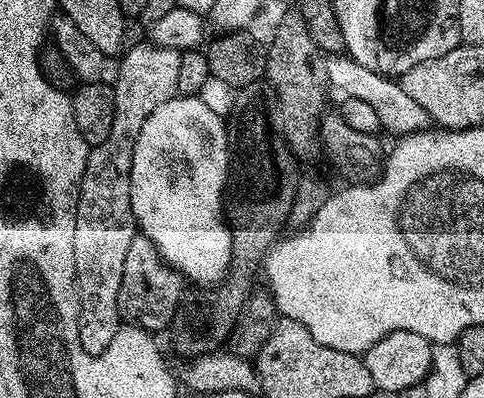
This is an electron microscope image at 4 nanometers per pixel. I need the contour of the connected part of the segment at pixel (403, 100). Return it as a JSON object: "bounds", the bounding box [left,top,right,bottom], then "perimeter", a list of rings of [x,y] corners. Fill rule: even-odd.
{"bounds":[324,53,430,137],"perimeter":[[[347,53],[329,54],[324,60],[324,68],[329,88],[333,92],[340,91],[341,96],[349,95],[367,101],[378,112],[381,128],[385,132],[389,131],[392,137],[412,135],[415,131],[425,130],[429,126],[430,120],[426,109],[422,109],[422,105],[417,105],[402,90],[402,85],[395,78],[374,73],[374,69],[366,69],[366,65],[358,65],[358,61],[351,59]]]}

